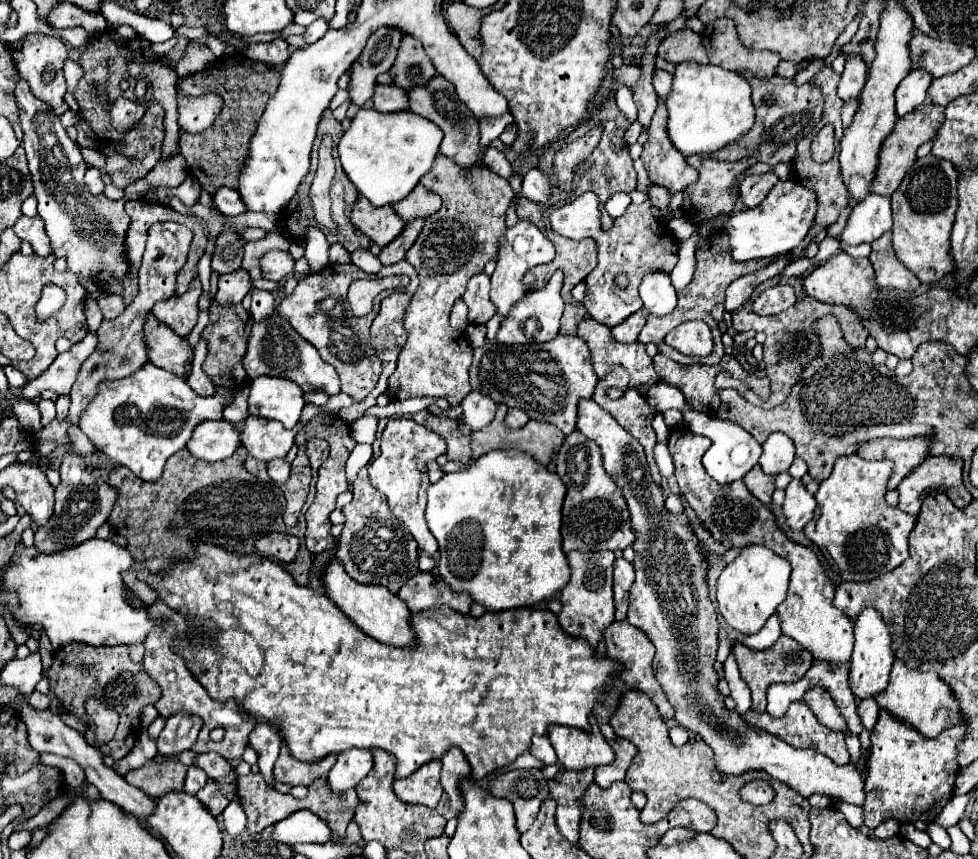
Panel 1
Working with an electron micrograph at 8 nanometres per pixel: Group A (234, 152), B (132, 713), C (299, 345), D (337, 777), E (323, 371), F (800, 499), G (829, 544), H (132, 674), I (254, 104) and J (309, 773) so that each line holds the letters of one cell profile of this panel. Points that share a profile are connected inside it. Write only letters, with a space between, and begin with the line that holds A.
A I
B H
C E
D
F
G
J

